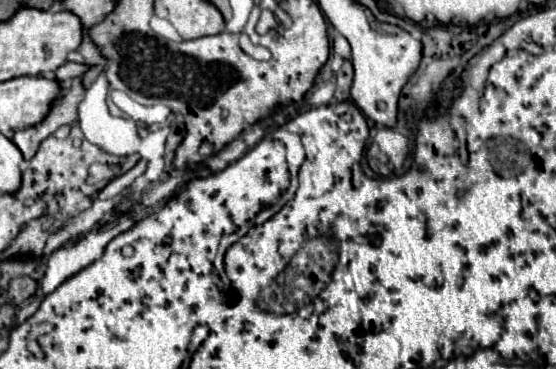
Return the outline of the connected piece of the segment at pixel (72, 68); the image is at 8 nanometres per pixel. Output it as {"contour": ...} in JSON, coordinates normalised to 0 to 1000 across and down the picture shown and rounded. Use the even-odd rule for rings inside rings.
{"contour":[[[115,171],[112,182],[104,182],[97,198],[83,203],[83,209],[86,209],[86,214],[97,209],[97,214],[112,230],[112,241],[122,247],[137,214],[144,220],[144,203],[147,203],[151,192],[155,192],[155,182],[144,176],[144,171]]]}

